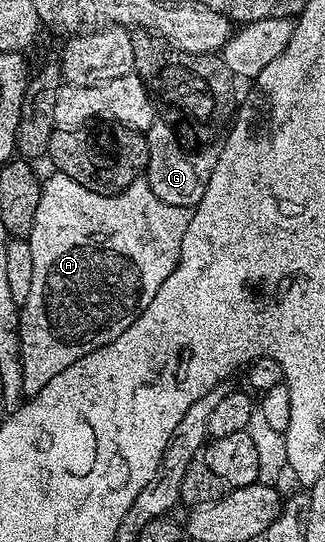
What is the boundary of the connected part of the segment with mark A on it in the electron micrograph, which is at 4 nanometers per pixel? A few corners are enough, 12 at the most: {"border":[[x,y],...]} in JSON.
{"border":[[55,171],[29,238],[23,392],[109,344],[191,209]]}

